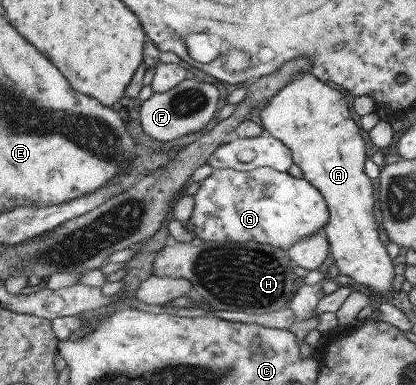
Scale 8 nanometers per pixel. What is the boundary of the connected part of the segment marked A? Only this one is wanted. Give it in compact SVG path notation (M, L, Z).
M312 71L301 72L260 106L258 117L262 129L277 138L291 152L292 162L301 169L303 179L321 194L327 206L327 222L321 232L328 242L328 251L339 274L366 286L371 295L379 298L394 291L391 287L394 276L392 249L385 248L379 240L373 215L372 180L364 173L365 142L347 110L343 94L317 80Z

